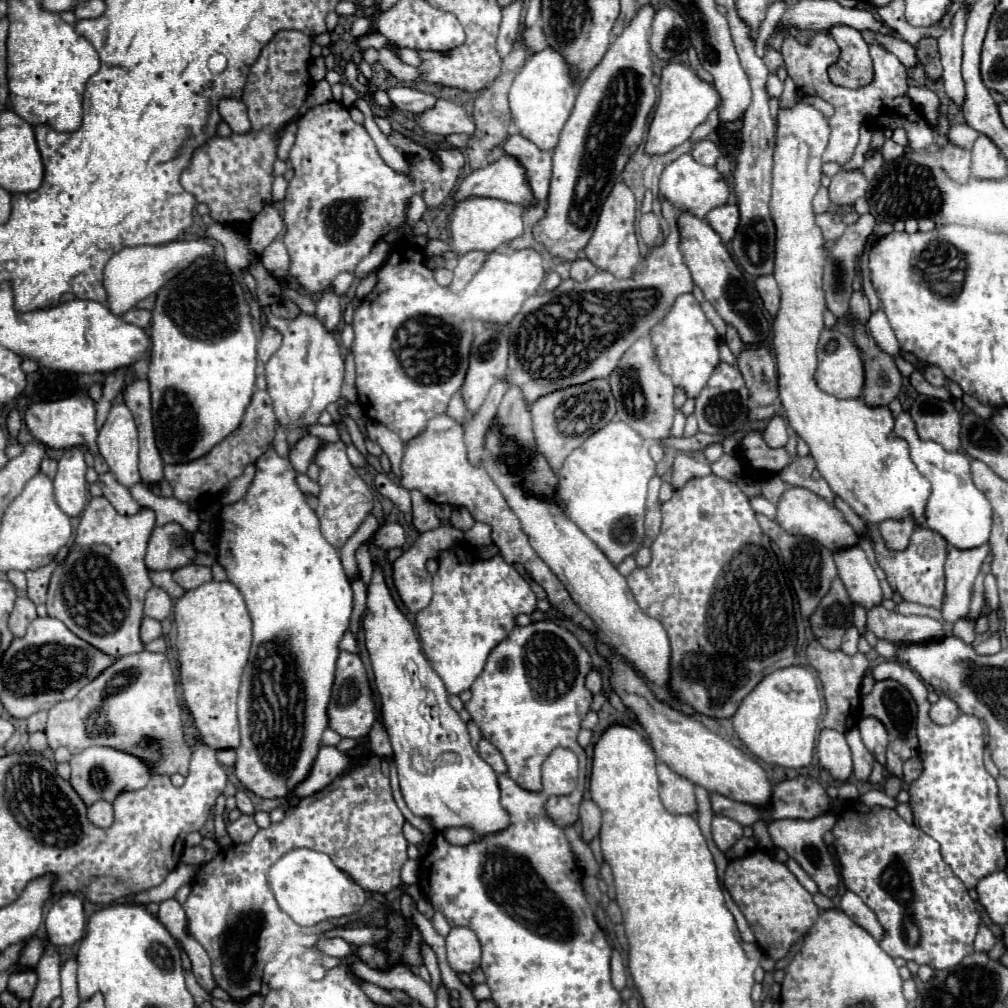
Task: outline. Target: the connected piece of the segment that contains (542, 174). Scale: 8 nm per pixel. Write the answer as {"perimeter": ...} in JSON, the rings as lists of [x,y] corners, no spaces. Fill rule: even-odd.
{"perimeter":[[[514,134],[506,140],[504,152],[510,156],[516,156],[524,168],[528,168],[528,180],[532,184],[532,192],[536,196],[536,202],[546,204],[548,202],[548,186],[552,176],[552,156],[546,150],[540,150],[534,142],[528,138]]]}

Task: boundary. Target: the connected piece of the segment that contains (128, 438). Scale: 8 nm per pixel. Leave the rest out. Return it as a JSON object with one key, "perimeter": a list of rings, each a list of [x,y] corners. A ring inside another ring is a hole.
{"perimeter":[[[114,404],[98,432],[98,450],[110,472],[126,488],[140,482],[138,474],[138,430],[126,404]]]}

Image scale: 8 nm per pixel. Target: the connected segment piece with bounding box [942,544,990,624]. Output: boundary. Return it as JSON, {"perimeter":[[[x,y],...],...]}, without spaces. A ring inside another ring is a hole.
{"perimeter":[[[982,544],[978,548],[960,550],[950,546],[946,558],[946,600],[942,616],[948,624],[954,624],[958,618],[966,616],[970,608],[970,594],[974,578],[980,570],[980,564],[988,556],[990,546]]]}

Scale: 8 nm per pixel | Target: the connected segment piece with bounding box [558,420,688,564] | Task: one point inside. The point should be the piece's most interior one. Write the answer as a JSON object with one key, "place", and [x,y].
{"place":[603,483]}

